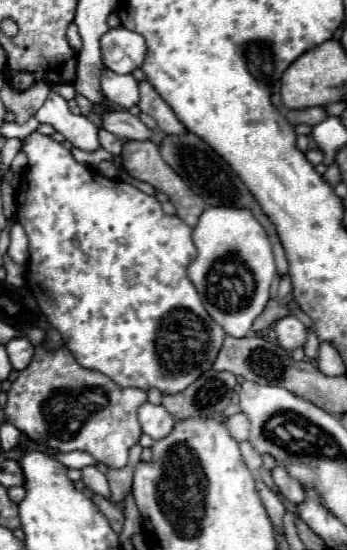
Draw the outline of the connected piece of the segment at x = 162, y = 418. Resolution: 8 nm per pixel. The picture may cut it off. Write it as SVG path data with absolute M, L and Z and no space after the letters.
M145 403L139 409L139 423L143 427L143 433L147 433L151 439L159 441L161 437L167 437L173 431L173 417L165 411L161 405Z

